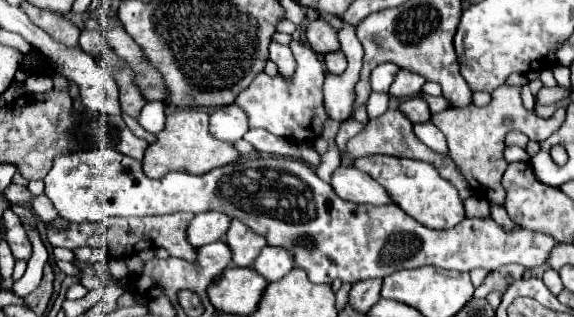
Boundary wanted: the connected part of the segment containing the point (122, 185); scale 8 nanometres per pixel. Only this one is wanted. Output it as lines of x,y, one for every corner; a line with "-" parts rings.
110,148
82,150
58,154
58,158
54,158
54,166
44,178
44,194
52,200
58,214
68,222
100,222
110,216
160,216
172,212
200,214
216,210
250,226
254,232
262,234
270,246
288,248
296,258
296,266
304,268
308,272
308,278
316,284
332,284
336,278
354,284
368,278
386,278
402,268
418,268
430,264
458,272
470,272
472,268
496,270
504,264
538,268
546,264
550,250
558,244
558,240
542,232
530,232
522,228
514,232
504,232
502,226
498,226
492,218
464,218
458,226
450,230
430,230
398,206
370,206
346,202
338,198
338,194
334,194
330,184
316,176
312,166
308,166
302,160
280,156
240,160
236,164
214,168
202,176
170,172
154,180
142,174
142,162
126,154
120,154

